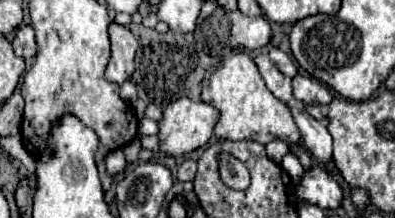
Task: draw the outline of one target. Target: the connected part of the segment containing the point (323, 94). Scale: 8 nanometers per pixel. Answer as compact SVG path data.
M297 75L293 77L293 95L295 99L303 101L305 105L319 105L319 103L329 103L333 99L331 91L327 89L327 85L323 85L317 79L311 77L303 77Z

